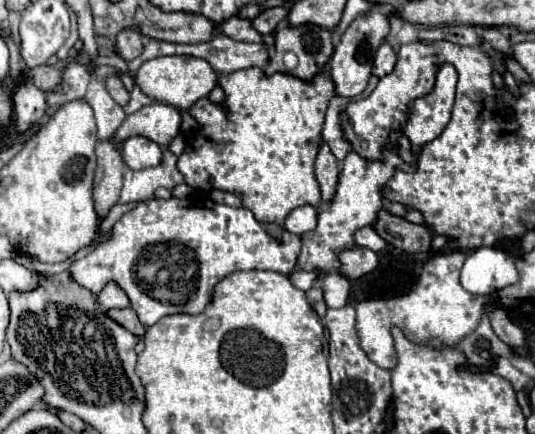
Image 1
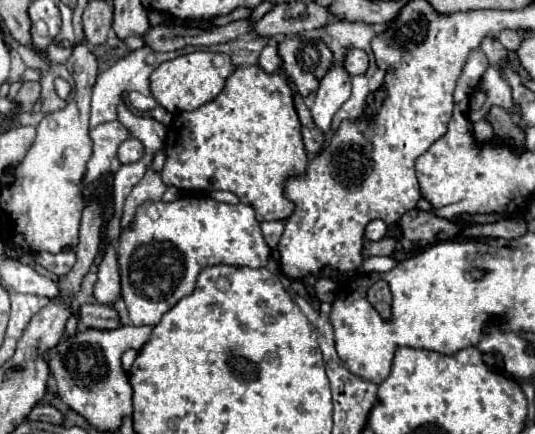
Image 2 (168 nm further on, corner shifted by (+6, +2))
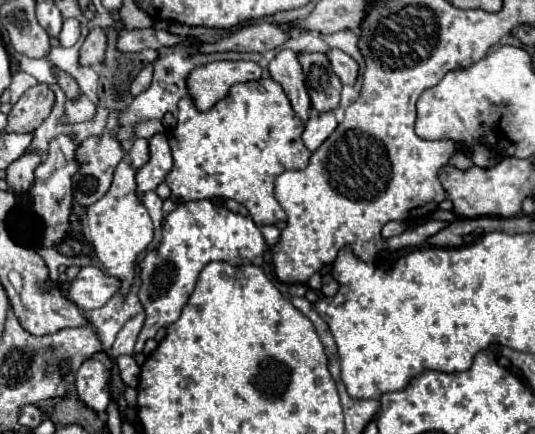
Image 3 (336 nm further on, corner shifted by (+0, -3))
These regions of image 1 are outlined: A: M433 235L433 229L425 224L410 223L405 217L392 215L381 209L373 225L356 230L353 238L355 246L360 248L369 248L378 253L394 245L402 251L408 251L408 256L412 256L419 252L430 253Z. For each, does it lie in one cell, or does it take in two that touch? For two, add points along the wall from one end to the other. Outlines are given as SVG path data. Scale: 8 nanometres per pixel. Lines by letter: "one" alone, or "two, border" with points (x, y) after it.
A: two, border (371, 226), (380, 236), (388, 246)

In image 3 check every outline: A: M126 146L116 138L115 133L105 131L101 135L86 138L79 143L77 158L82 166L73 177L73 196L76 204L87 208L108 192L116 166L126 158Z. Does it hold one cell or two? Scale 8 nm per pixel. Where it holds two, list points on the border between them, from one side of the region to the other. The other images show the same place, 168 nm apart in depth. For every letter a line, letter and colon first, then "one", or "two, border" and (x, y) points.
A: one

